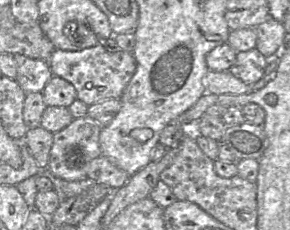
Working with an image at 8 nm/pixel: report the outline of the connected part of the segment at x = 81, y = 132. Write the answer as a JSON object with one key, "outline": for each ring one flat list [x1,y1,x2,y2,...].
{"outline":[[90,116,74,118,61,131,54,133,48,170,56,177,67,181,87,179,88,164,102,155,99,138,103,126]]}

